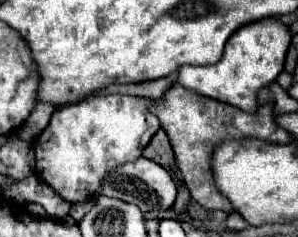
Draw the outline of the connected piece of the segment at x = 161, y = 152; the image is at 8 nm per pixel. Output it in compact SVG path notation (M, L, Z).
M160 129L154 139L150 141L150 145L144 149L144 157L146 159L152 159L156 163L160 163L170 175L172 179L182 187L184 181L182 181L182 175L180 175L180 169L176 165L176 159L174 159L174 153L172 153L172 145L168 141L168 135Z

